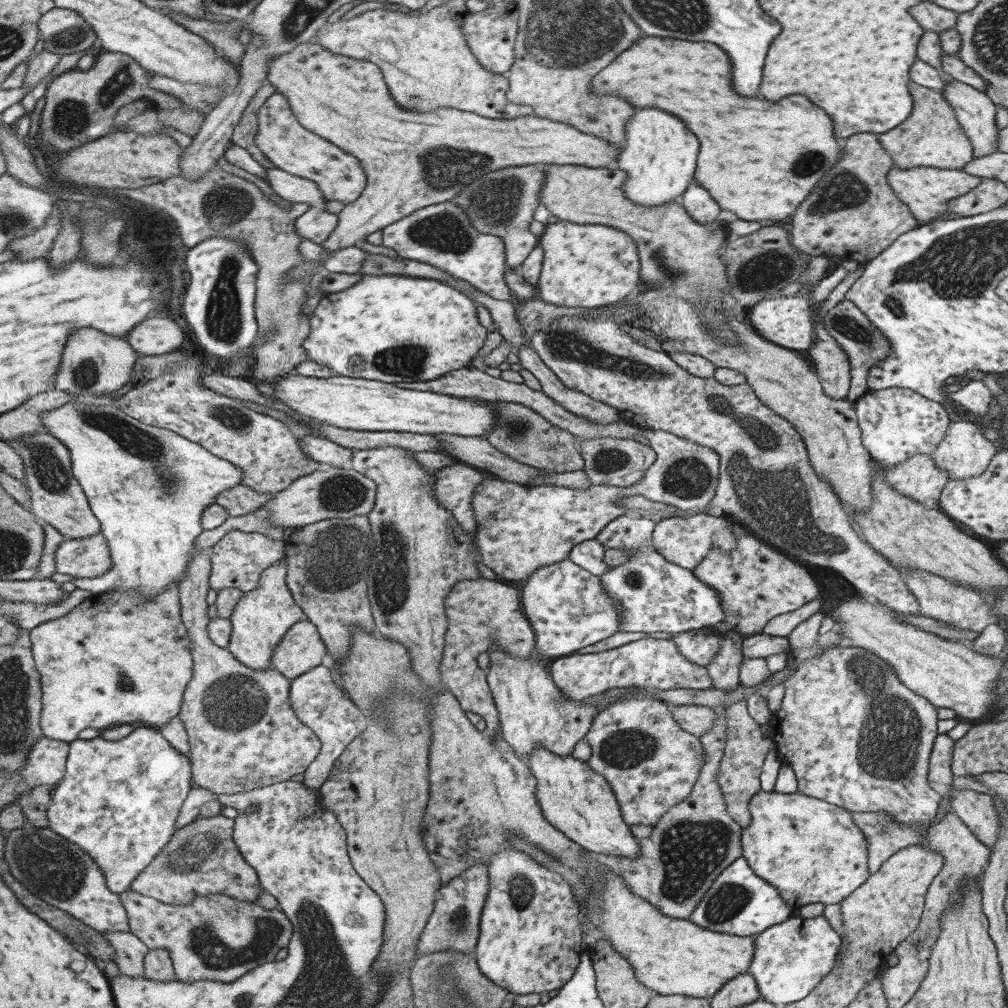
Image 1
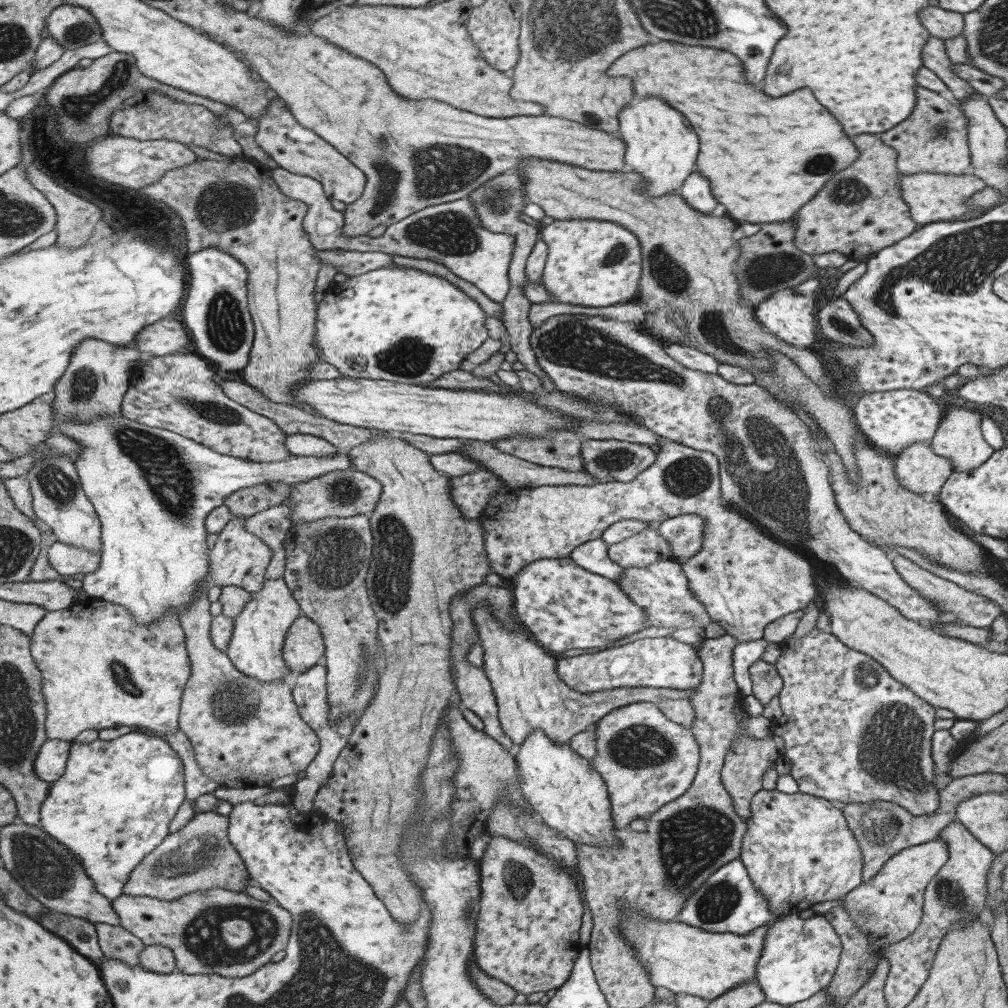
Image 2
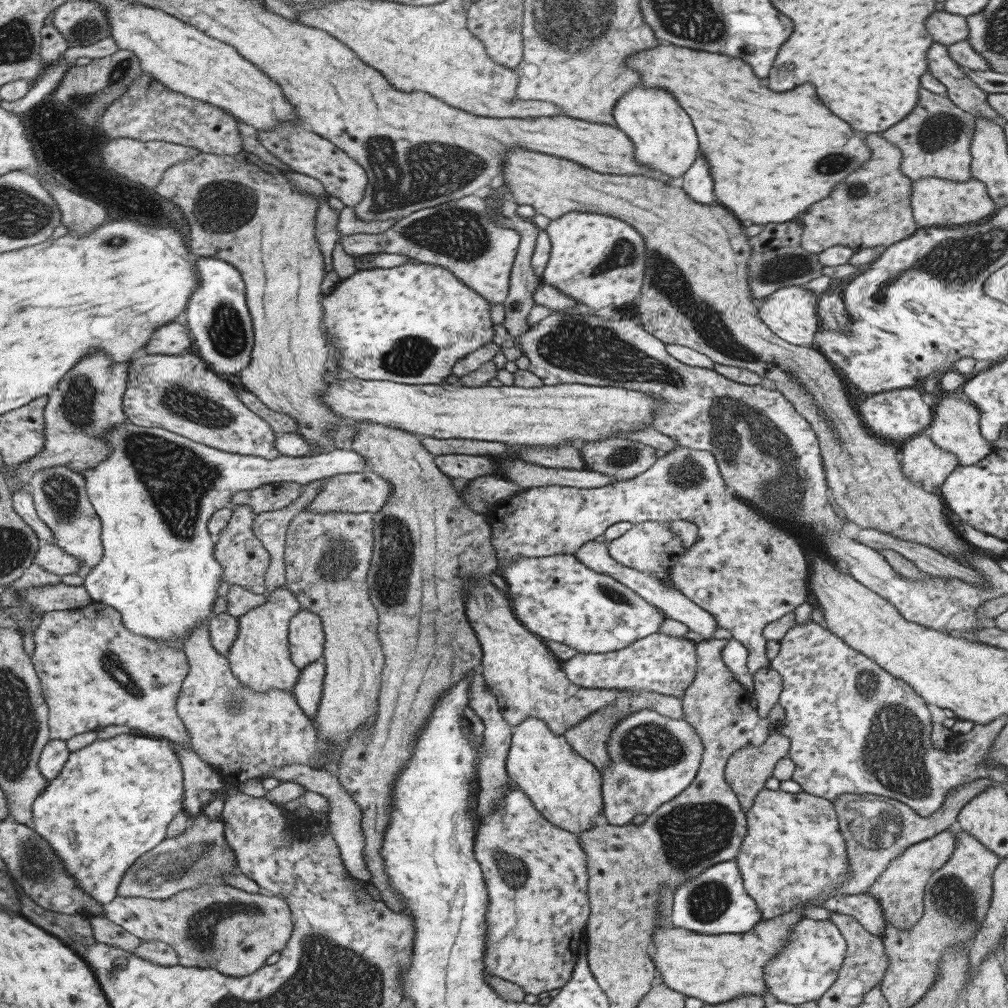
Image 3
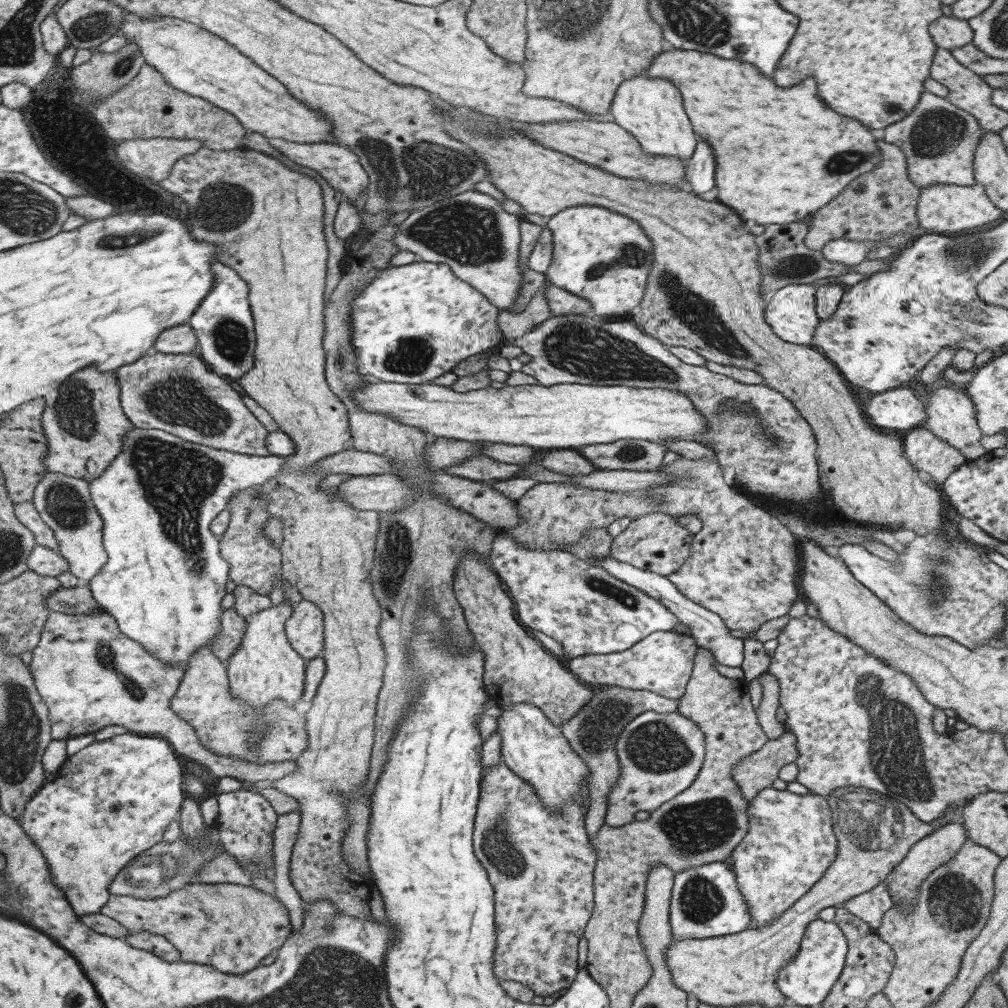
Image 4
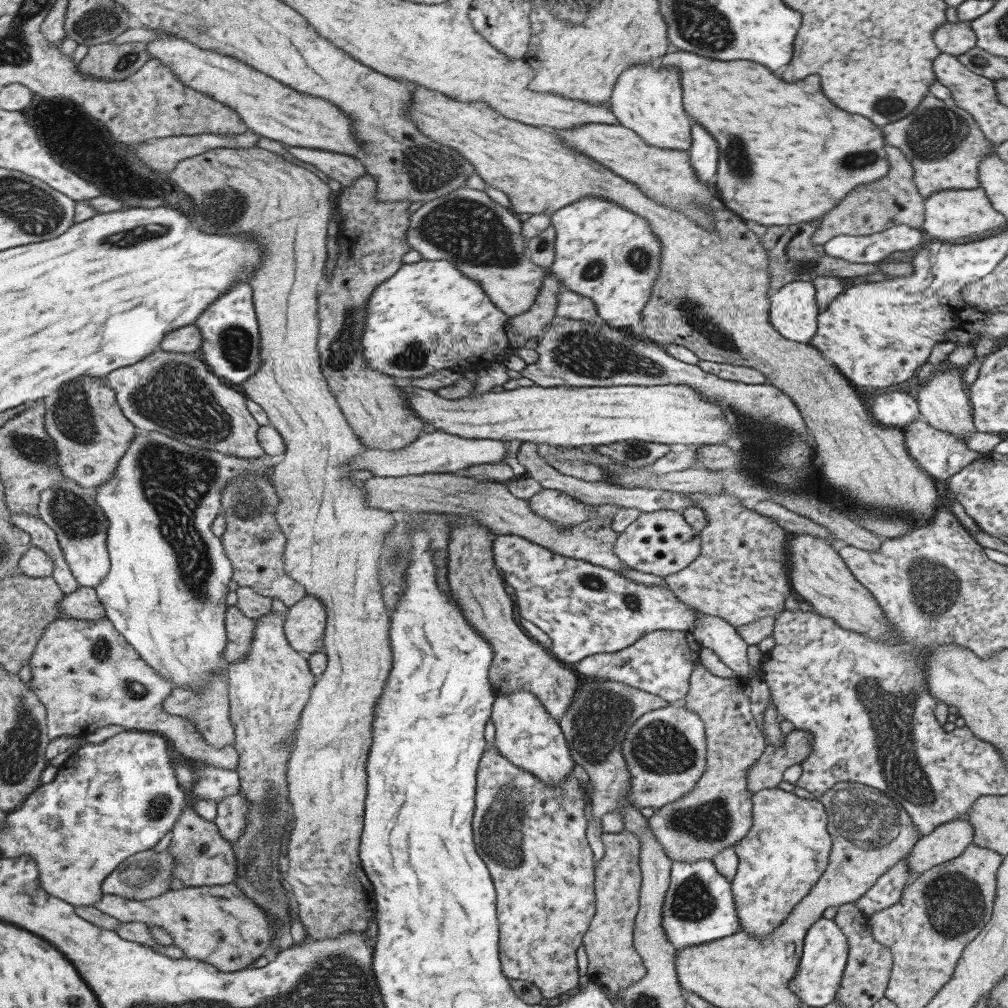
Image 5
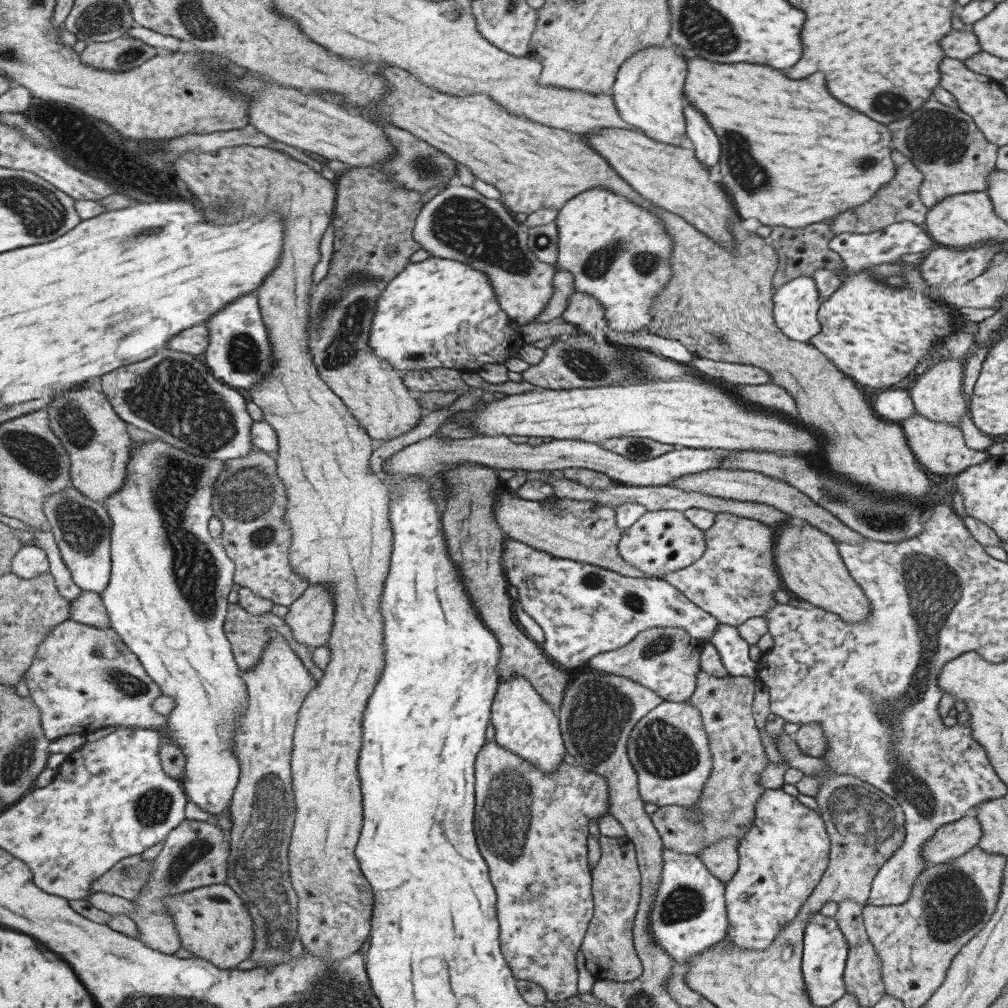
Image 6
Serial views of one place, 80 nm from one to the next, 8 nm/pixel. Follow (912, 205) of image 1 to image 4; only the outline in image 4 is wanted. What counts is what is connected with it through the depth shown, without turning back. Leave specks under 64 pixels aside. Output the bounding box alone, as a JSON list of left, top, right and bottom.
[916,183,1005,235]

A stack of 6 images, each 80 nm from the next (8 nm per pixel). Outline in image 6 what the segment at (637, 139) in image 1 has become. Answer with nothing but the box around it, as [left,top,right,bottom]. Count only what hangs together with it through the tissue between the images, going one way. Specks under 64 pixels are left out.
[609,46,686,146]

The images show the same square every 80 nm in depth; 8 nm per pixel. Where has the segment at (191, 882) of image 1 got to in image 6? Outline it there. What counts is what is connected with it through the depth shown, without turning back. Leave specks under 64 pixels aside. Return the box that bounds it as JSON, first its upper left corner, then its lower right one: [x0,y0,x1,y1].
[93,856,151,900]

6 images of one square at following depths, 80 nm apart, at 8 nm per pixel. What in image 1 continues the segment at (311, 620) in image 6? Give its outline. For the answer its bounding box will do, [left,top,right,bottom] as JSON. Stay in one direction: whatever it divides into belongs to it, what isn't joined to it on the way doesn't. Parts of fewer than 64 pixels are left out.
[270,618,326,679]

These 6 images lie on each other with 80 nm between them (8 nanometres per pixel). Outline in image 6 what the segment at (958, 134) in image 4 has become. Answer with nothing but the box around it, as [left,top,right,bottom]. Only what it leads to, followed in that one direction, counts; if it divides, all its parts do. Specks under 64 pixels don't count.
[885,98,998,208]

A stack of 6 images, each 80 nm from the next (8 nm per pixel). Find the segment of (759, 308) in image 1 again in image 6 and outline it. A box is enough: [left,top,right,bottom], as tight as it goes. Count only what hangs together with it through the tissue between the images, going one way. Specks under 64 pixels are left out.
[772,276,820,342]

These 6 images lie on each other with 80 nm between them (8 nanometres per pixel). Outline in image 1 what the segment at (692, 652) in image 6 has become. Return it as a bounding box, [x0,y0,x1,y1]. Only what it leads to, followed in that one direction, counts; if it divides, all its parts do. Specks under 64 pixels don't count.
[548,637,712,701]

